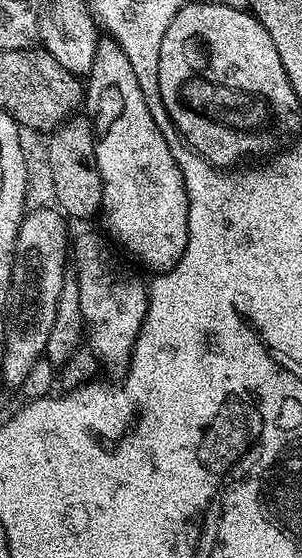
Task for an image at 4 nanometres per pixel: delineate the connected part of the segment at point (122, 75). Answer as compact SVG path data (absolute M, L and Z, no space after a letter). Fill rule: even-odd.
M110 36L99 42L91 70L85 75L85 110L95 131L95 159L103 185L101 219L107 225L106 233L111 233L151 272L170 270L187 247L187 193L183 177L175 162L172 143L155 125L125 52Z

